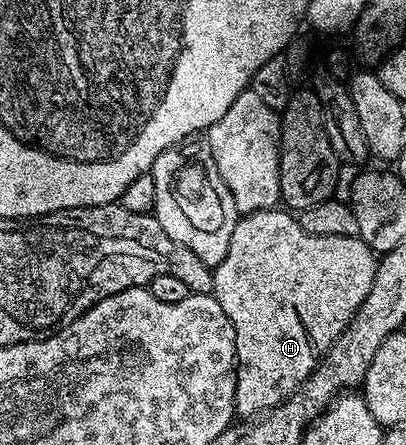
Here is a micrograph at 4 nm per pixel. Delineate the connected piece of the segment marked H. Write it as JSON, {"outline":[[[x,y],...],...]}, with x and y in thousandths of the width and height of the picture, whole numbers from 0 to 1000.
{"outline":[[[670,470],[626,474],[579,499],[564,569],[525,607],[527,667],[554,694],[579,751],[579,930],[591,944],[618,946],[690,915],[786,827],[786,813],[899,676],[924,629],[929,573],[869,528],[756,528],[714,472]]]}

